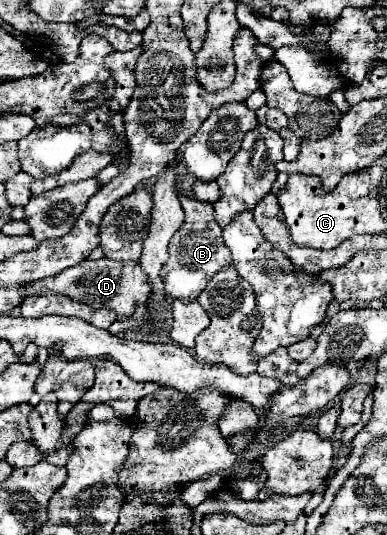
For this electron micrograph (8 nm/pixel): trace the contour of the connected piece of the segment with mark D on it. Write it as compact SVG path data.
M83 259L81 263L53 275L53 277L45 277L41 281L35 283L27 283L23 287L25 297L31 295L39 295L45 291L53 291L59 295L65 295L73 301L85 303L93 309L111 309L119 315L119 319L127 319L129 315L133 315L135 307L141 303L147 303L149 299L149 285L145 283L145 271L141 271L139 263L113 263L111 259Z

